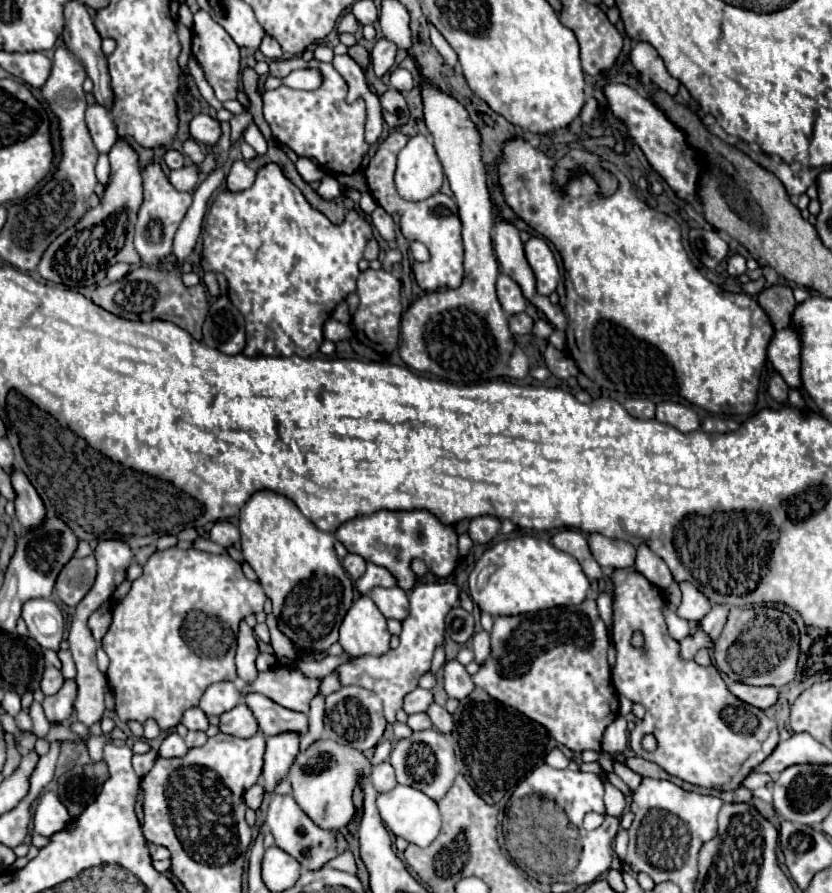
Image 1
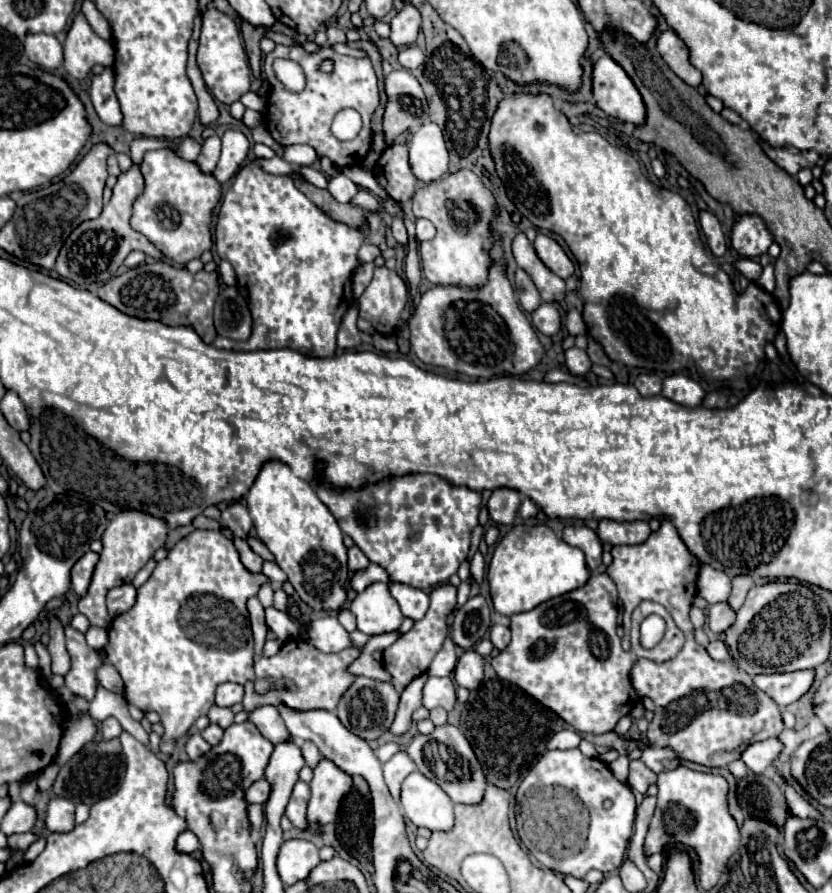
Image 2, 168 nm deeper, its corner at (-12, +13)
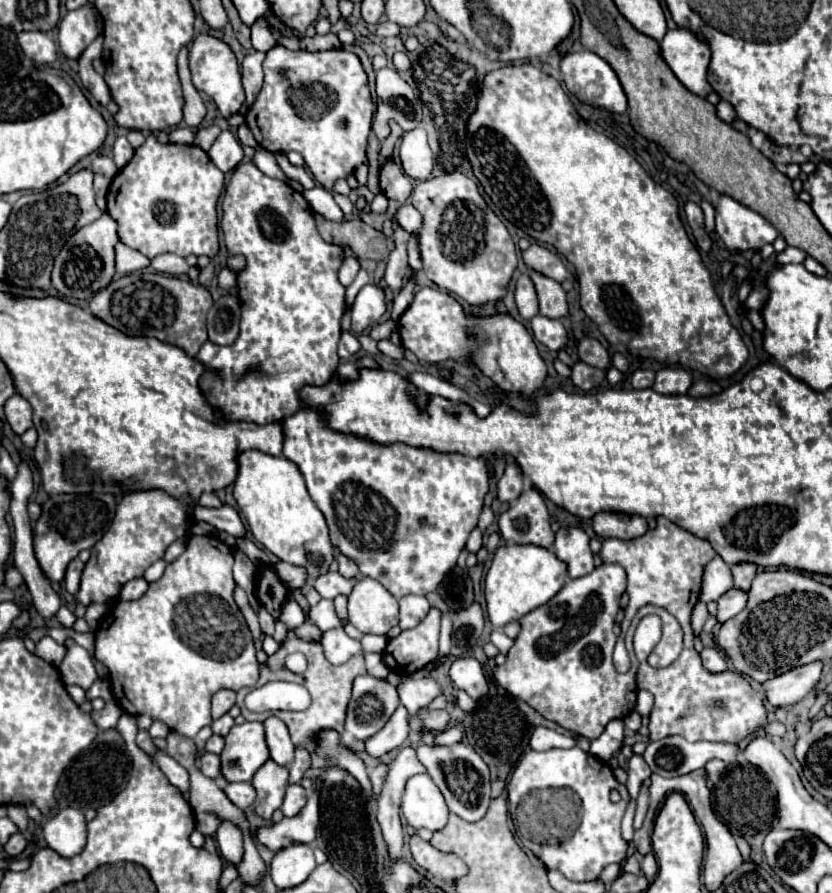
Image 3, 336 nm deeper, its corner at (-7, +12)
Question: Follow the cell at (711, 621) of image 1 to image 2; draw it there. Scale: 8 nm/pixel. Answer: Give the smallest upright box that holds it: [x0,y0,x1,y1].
[728,577,754,611]

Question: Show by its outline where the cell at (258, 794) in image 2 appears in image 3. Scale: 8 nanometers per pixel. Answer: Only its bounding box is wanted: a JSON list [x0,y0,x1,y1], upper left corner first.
[223,782,255,810]

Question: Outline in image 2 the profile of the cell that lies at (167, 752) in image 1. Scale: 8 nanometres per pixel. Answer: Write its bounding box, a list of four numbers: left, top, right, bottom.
[186,733,210,761]

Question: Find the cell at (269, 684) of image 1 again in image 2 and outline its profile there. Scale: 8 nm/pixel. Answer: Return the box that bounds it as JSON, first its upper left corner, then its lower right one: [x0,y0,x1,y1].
[244,639,360,713]

